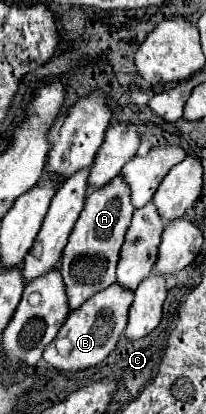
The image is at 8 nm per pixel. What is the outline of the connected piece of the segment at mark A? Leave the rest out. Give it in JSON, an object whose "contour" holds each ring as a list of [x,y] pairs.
{"contour":[[[122,174],[112,180],[112,184],[104,184],[104,188],[96,188],[96,192],[88,194],[84,210],[70,234],[60,260],[60,272],[64,276],[70,310],[76,310],[82,302],[108,288],[116,280],[116,264],[120,248],[124,244],[124,232],[132,222],[134,210],[136,208],[132,208],[130,188],[128,184],[124,184]]]}

